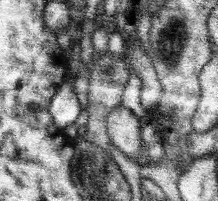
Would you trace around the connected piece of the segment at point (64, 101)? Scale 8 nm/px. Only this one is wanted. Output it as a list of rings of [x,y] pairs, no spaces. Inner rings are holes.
[[[63,83],[50,100],[48,111],[53,119],[53,125],[60,130],[71,133],[75,122],[80,117],[80,100],[73,85]]]

